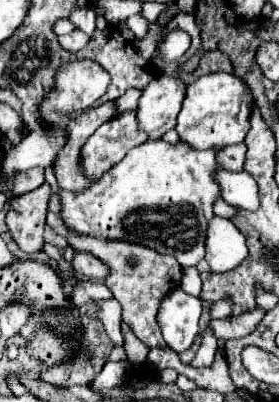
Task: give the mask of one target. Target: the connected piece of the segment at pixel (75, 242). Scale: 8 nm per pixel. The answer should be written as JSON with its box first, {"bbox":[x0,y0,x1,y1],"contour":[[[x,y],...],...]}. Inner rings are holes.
{"bbox":[47,196,181,348],"contour":[[[51,196],[49,200],[49,214],[47,214],[47,224],[61,236],[67,238],[69,246],[73,246],[73,250],[83,250],[89,252],[93,256],[97,256],[99,260],[103,260],[105,264],[109,264],[111,274],[105,278],[105,284],[109,286],[109,290],[113,292],[113,296],[119,300],[121,308],[123,308],[123,320],[131,326],[131,330],[135,332],[135,336],[147,344],[149,348],[163,348],[165,340],[161,336],[161,328],[155,320],[157,310],[161,300],[179,286],[181,282],[181,266],[177,264],[177,260],[173,256],[163,256],[151,248],[145,246],[137,246],[137,244],[129,244],[129,242],[111,242],[111,240],[97,240],[93,236],[73,236],[73,232],[69,232],[65,228],[65,224],[61,222],[59,216],[59,196]]]}

